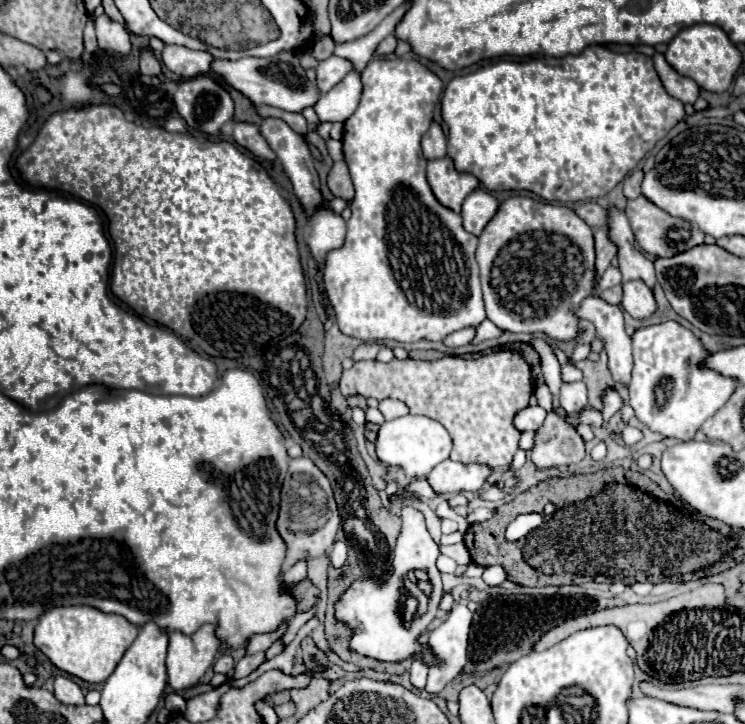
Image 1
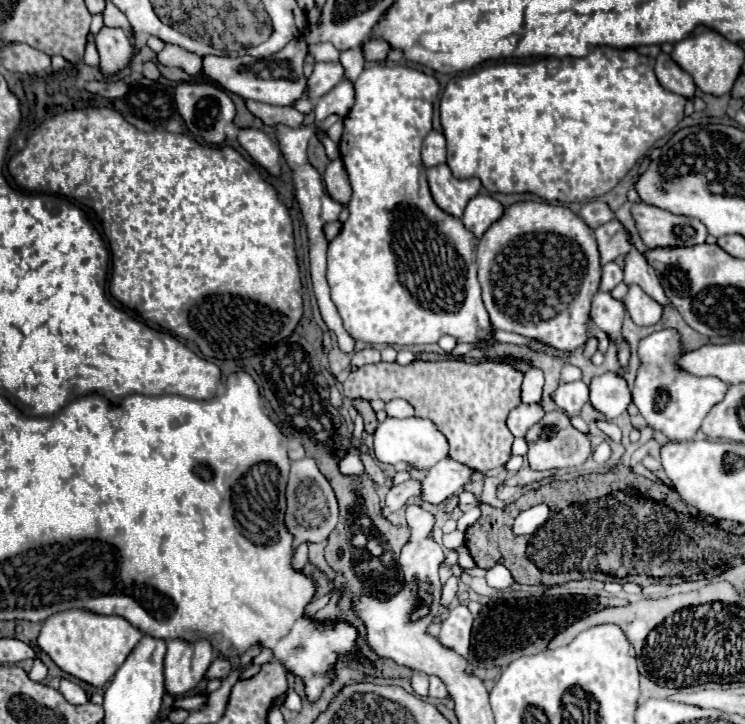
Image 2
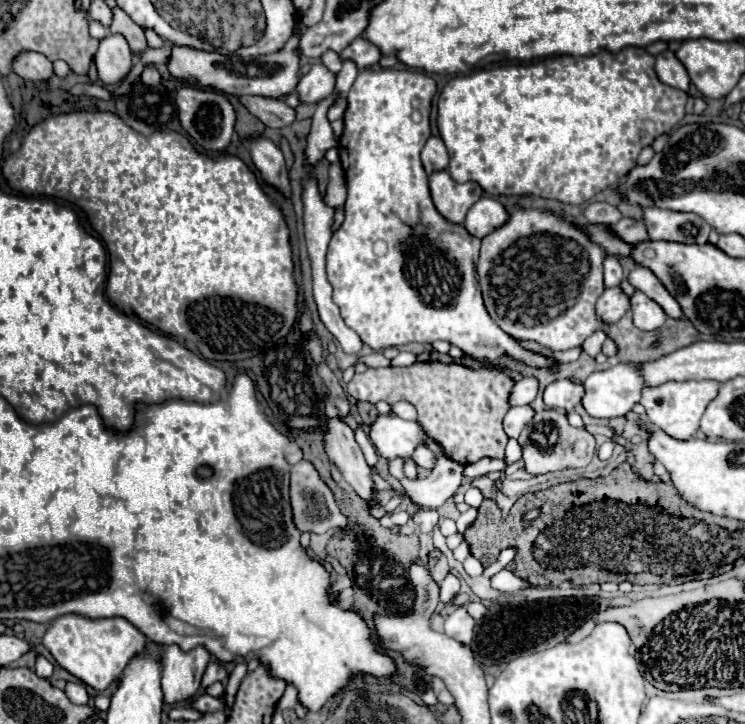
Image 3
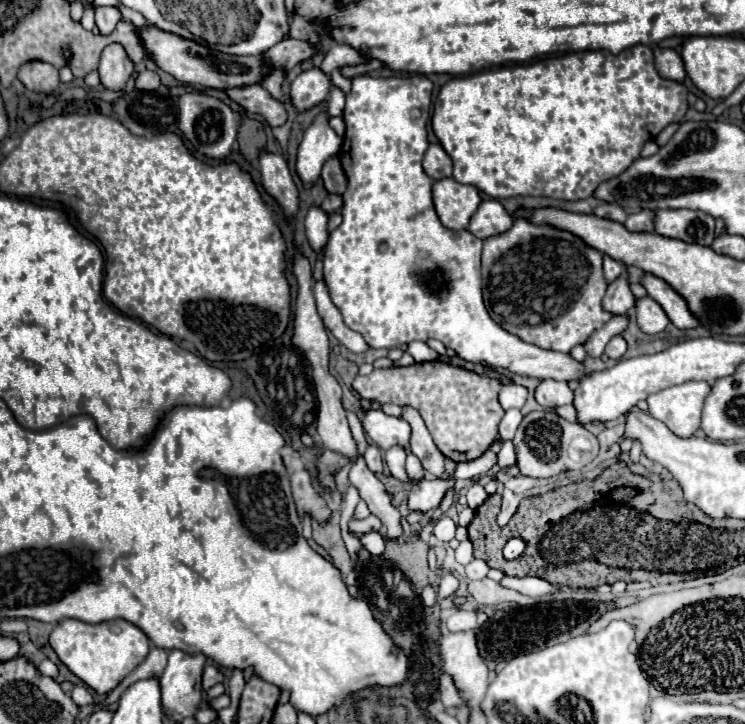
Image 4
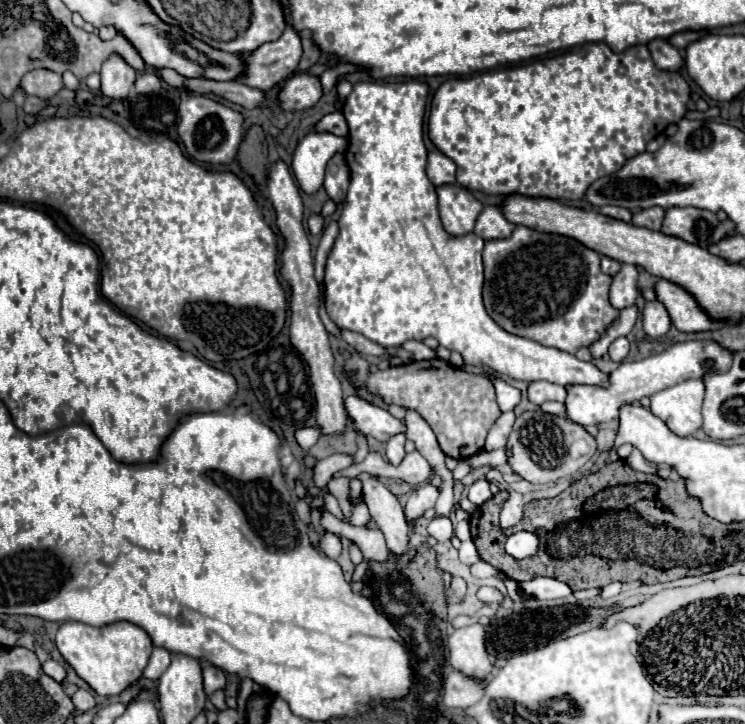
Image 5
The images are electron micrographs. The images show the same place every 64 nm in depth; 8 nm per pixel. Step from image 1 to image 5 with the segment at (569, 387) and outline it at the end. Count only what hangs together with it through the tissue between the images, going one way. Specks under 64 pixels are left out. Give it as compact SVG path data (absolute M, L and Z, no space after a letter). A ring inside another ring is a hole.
M530 382L528 384L528 400L534 404L542 404L546 400L564 402L566 388L552 384L552 382Z

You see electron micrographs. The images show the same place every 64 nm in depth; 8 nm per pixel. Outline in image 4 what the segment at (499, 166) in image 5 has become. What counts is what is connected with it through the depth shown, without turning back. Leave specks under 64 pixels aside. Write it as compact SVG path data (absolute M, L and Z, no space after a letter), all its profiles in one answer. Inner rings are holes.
M638 44L616 56L608 50L582 50L550 60L456 76L442 86L434 102L432 130L452 158L454 180L460 184L470 184L492 198L550 196L584 200L592 196L596 184L618 176L640 158L642 146L668 124L682 122L686 110L686 86L662 78L654 70L650 46Z

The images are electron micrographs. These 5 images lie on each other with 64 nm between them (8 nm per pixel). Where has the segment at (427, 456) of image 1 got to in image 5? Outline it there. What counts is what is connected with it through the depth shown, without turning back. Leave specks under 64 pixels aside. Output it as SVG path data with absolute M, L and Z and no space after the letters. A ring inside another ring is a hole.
M352 394L344 400L346 416L350 428L362 432L364 436L374 436L380 442L386 442L390 436L398 432L406 432L404 424L396 420L388 410L374 406L372 402Z

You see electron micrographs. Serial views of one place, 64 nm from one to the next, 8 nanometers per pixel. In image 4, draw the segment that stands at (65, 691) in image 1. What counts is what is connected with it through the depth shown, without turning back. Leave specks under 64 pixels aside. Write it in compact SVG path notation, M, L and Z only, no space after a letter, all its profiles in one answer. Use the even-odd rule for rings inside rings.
M74 686L74 690L72 690L72 700L74 700L80 708L94 704L92 694L90 694L86 688L82 688L82 686Z

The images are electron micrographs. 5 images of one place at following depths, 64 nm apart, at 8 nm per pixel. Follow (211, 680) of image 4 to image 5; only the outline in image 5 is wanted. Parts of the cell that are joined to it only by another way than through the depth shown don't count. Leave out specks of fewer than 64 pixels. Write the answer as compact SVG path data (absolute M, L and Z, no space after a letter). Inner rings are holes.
M206 666L204 668L204 676L206 676L206 694L214 694L216 690L224 690L226 688L226 674L216 668L216 666Z

